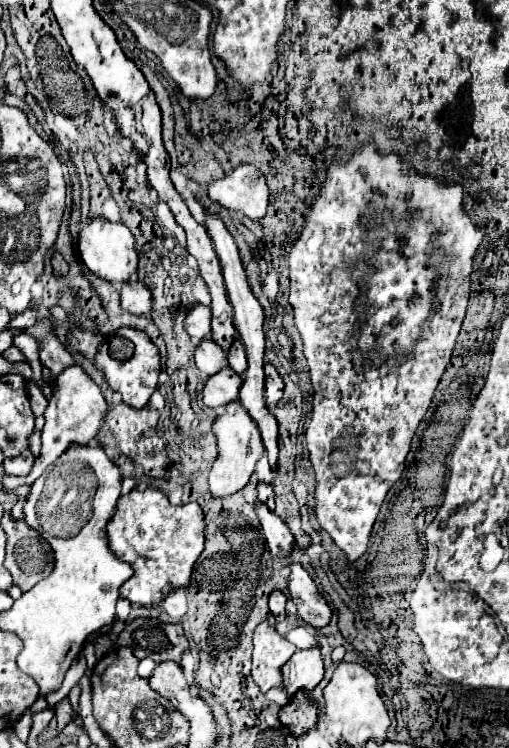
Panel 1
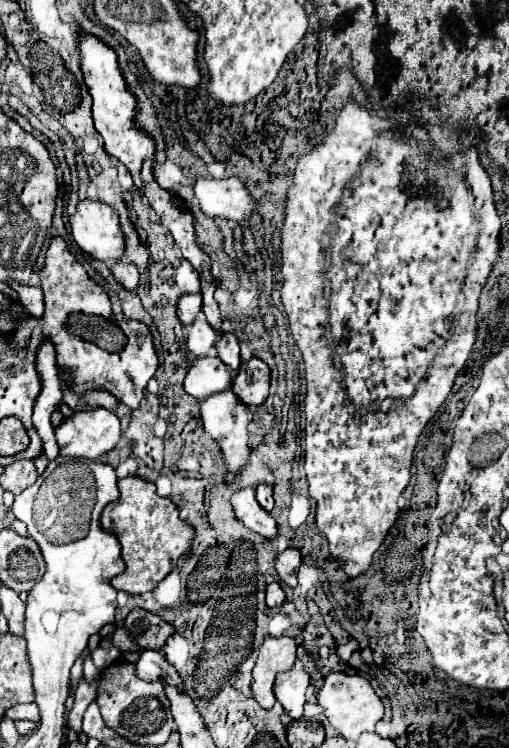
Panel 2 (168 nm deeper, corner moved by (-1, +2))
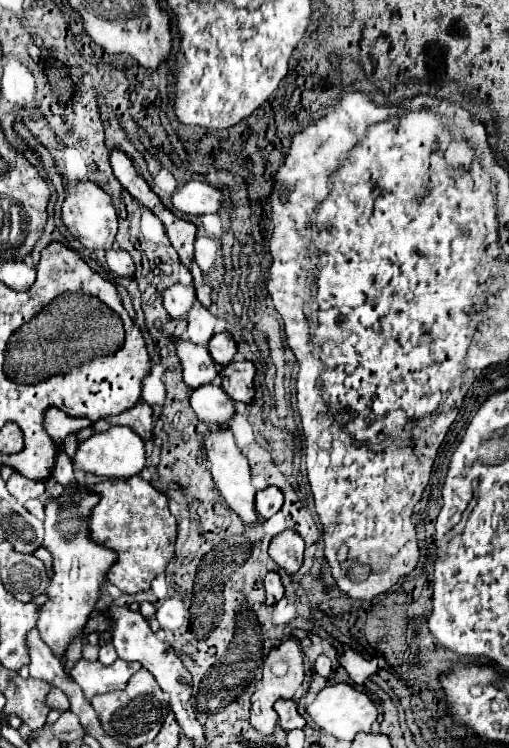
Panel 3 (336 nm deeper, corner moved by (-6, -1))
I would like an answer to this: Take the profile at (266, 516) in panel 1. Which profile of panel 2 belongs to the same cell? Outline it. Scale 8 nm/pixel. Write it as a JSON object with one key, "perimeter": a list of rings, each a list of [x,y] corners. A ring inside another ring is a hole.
{"perimeter":[[[253,487],[237,491],[231,497],[231,503],[233,503],[233,509],[237,513],[237,519],[241,519],[245,527],[249,527],[251,531],[259,533],[265,539],[273,539],[277,535],[277,521],[271,517],[271,513],[267,513],[257,503]]]}

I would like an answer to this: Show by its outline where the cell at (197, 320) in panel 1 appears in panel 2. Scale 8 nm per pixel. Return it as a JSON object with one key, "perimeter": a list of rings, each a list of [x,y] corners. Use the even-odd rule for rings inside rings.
{"perimeter":[[[185,293],[179,297],[177,317],[181,319],[183,325],[193,323],[193,319],[197,319],[199,313],[201,313],[201,295],[199,293]]]}

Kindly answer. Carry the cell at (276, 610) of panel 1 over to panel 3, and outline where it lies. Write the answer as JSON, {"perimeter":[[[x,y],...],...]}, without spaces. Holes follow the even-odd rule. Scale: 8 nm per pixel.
{"perimeter":[[[266,572],[264,576],[264,590],[266,590],[266,604],[272,606],[284,596],[284,586],[280,582],[278,572]]]}

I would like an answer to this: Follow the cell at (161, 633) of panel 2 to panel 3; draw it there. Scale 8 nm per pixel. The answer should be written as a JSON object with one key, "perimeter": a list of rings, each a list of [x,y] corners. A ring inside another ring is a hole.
{"perimeter":[[[142,602],[142,604],[140,604],[140,614],[142,614],[142,616],[148,620],[150,628],[156,632],[160,626],[158,626],[158,620],[156,620],[154,612],[156,612],[156,610],[154,610],[154,606],[152,606],[150,602]]]}

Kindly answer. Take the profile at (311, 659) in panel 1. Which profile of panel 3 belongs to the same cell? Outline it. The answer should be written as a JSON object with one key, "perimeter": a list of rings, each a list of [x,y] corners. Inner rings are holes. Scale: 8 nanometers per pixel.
{"perimeter":[[[294,700],[276,702],[274,704],[274,710],[278,714],[278,726],[282,730],[290,732],[290,730],[296,730],[296,728],[304,728],[306,726],[306,720],[304,720],[304,716],[300,716]]]}

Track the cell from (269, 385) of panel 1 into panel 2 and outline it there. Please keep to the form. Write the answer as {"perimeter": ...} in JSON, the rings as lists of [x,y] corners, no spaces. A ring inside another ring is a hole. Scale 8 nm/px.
{"perimeter":[[[253,357],[241,365],[241,371],[233,381],[233,391],[247,405],[263,405],[269,397],[269,385],[271,369],[263,359]]]}

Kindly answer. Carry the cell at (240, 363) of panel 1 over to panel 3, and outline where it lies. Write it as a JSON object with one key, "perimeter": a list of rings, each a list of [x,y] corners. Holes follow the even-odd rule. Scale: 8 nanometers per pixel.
{"perimeter":[[[220,332],[210,338],[208,350],[210,350],[210,356],[214,358],[216,364],[226,366],[228,362],[232,362],[232,358],[236,354],[236,342],[232,340],[230,332]]]}

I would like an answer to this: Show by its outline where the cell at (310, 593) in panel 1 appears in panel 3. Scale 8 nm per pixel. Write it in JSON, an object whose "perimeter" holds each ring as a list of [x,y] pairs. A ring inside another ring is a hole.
{"perimeter":[[[286,528],[284,532],[276,534],[276,536],[270,540],[268,554],[270,554],[270,558],[272,558],[278,566],[282,566],[288,574],[294,574],[294,572],[298,572],[298,568],[302,566],[304,540],[302,540],[302,536],[300,536],[296,530]]]}

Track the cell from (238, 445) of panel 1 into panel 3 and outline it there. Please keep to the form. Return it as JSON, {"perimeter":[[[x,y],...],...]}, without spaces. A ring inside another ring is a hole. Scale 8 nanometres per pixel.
{"perimeter":[[[210,382],[206,386],[198,386],[198,390],[192,390],[190,406],[208,426],[224,426],[234,414],[232,398],[218,382]]]}

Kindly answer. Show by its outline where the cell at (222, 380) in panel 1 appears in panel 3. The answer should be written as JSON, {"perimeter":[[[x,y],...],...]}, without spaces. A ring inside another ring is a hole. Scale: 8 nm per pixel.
{"perimeter":[[[178,340],[176,356],[182,366],[182,378],[190,388],[204,386],[218,376],[216,364],[206,346],[192,344],[188,340]]]}

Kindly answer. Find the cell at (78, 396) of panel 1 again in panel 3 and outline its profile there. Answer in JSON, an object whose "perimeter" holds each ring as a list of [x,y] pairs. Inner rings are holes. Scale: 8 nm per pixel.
{"perimeter":[[[112,426],[108,432],[94,434],[86,442],[78,446],[76,458],[74,458],[74,468],[96,474],[96,476],[108,476],[108,478],[122,478],[128,480],[136,474],[142,472],[146,464],[146,454],[144,454],[144,440],[134,434],[126,426]]]}

